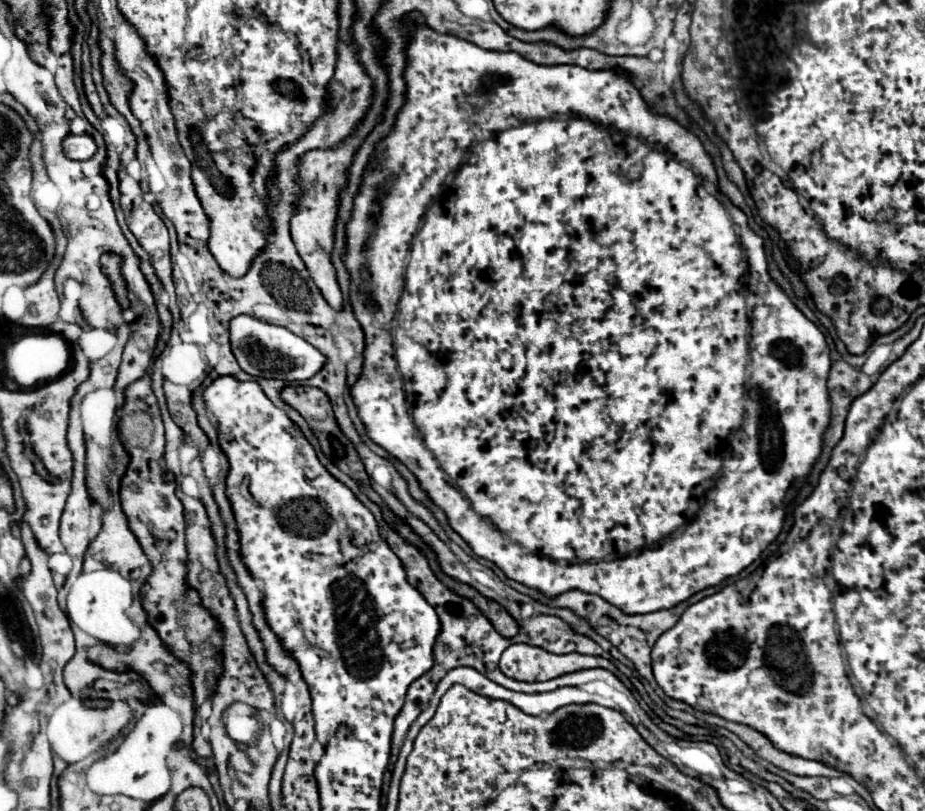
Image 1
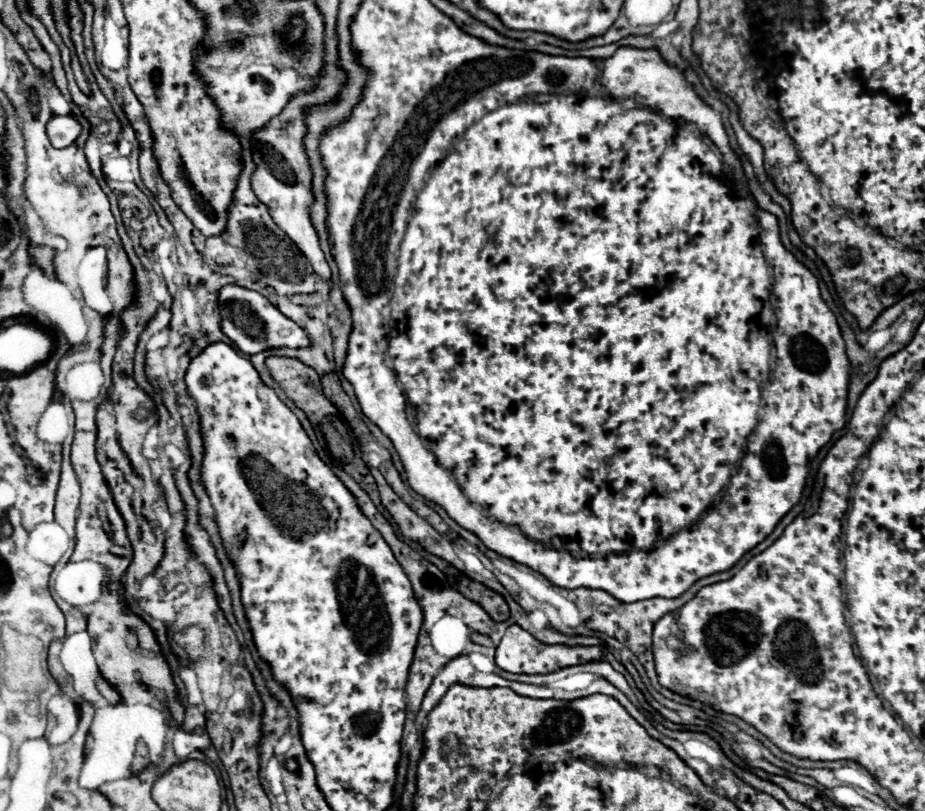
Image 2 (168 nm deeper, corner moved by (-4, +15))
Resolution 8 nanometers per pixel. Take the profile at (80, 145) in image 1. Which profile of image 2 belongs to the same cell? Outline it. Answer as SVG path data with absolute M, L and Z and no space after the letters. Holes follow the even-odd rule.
M52 116L46 132L54 148L66 148L78 138L80 124L72 116Z

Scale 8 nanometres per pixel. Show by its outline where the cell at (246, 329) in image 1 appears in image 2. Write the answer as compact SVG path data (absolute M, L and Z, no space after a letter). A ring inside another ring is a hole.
M226 284L218 292L218 308L220 308L220 330L244 354L258 354L262 350L282 348L282 346L304 348L310 344L304 330L296 322L280 314L280 310L272 306L270 300L256 290L240 288L236 284Z

